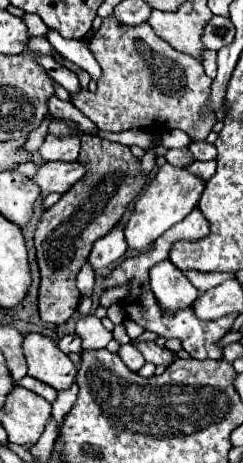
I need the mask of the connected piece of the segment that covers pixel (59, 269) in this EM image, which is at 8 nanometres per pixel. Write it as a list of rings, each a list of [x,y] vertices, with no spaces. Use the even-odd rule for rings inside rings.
[[[95,135],[81,137],[79,163],[85,163],[87,167],[85,177],[73,185],[57,205],[43,213],[35,231],[37,261],[41,269],[39,313],[41,321],[53,325],[65,323],[79,305],[81,295],[75,287],[75,277],[91,253],[93,243],[119,223],[127,205],[141,195],[143,185],[149,179],[141,169],[141,161],[127,145],[111,143]]]

